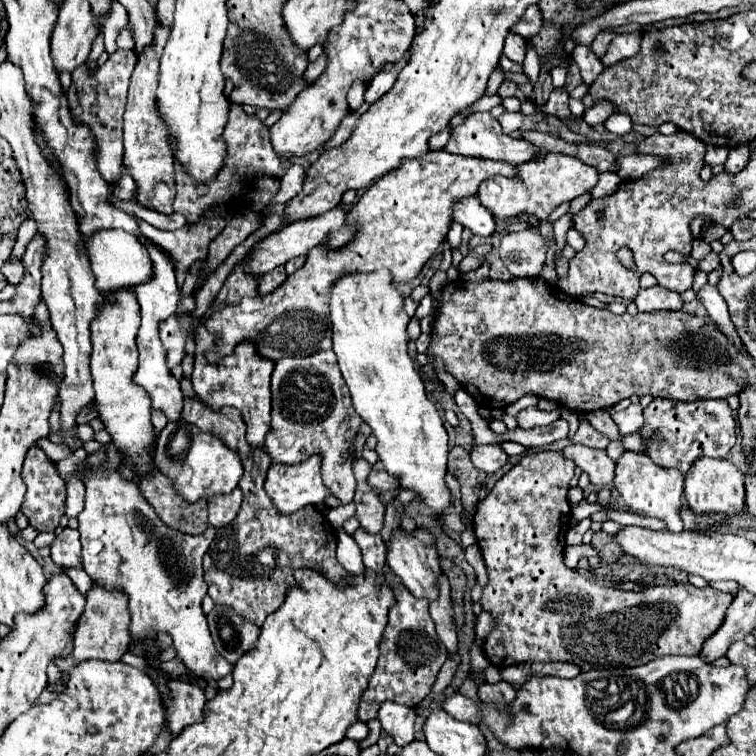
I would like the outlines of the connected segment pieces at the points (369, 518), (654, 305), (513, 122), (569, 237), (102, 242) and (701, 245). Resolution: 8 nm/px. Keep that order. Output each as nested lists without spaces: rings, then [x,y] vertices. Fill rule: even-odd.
[[[367,481],[357,483],[353,503],[357,507],[355,515],[361,523],[361,527],[369,533],[379,533],[383,527],[383,515],[385,515],[385,505],[379,497],[379,491],[373,491]]]
[[[653,285],[649,289],[641,289],[635,297],[635,303],[639,311],[659,311],[659,309],[671,309],[677,311],[683,305],[683,299],[679,293],[663,289],[659,285]]]
[[[521,112],[516,113],[504,113],[499,118],[498,121],[503,129],[503,132],[510,135],[516,130],[519,130],[522,126],[524,116]]]
[[[570,227],[566,235],[567,244],[570,245],[576,252],[581,251],[585,246],[585,240],[582,234],[574,227]]]
[[[109,229],[109,231],[95,233],[89,239],[87,251],[89,251],[91,269],[95,273],[95,285],[99,291],[109,291],[113,287],[127,287],[127,285],[145,283],[153,275],[147,249],[137,241],[137,237],[127,235],[121,229]]]
[[[695,239],[695,241],[693,241],[691,257],[693,257],[693,259],[697,259],[697,261],[701,261],[709,251],[711,251],[711,247],[709,247],[709,243],[707,243],[705,239]]]

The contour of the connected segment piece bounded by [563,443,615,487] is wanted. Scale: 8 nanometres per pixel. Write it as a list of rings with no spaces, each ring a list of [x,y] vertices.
[[[569,445],[563,455],[571,459],[579,469],[589,475],[589,481],[597,487],[611,487],[613,485],[613,469],[615,463],[609,459],[607,451],[591,449],[585,445]]]

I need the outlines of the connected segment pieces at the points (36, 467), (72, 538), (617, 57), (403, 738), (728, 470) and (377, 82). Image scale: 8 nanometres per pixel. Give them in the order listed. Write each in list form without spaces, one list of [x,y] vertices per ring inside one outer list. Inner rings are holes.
[[[33,445],[27,451],[25,465],[23,465],[23,481],[27,485],[27,493],[25,493],[25,501],[23,501],[21,511],[29,519],[29,525],[35,527],[37,531],[55,531],[61,515],[65,513],[65,493],[67,493],[67,489],[65,489],[63,479],[57,475],[53,461],[37,445]]]
[[[65,527],[63,533],[55,537],[51,543],[51,559],[59,567],[75,567],[81,565],[81,543],[79,543],[79,531]]]
[[[623,33],[623,35],[617,35],[609,43],[605,55],[601,57],[601,63],[605,67],[609,67],[609,65],[613,65],[617,61],[623,61],[627,57],[633,57],[639,51],[639,45],[641,45],[641,35],[639,33]]]
[[[385,701],[379,709],[379,721],[381,721],[383,731],[387,735],[391,735],[399,747],[409,745],[415,739],[415,735],[413,735],[415,709],[397,705],[395,701]]]
[[[697,459],[693,471],[685,475],[685,499],[695,513],[741,513],[745,509],[743,471],[727,459]]]
[[[407,53],[397,63],[393,63],[393,67],[389,71],[381,71],[371,79],[371,83],[369,83],[367,91],[365,91],[365,103],[375,103],[381,95],[385,95],[393,87],[397,75],[401,73],[401,67],[405,65],[405,59],[409,59]]]

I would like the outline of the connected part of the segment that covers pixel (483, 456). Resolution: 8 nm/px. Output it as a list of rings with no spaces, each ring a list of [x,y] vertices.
[[[479,445],[471,451],[471,459],[485,473],[495,473],[507,463],[507,455],[499,445]]]

